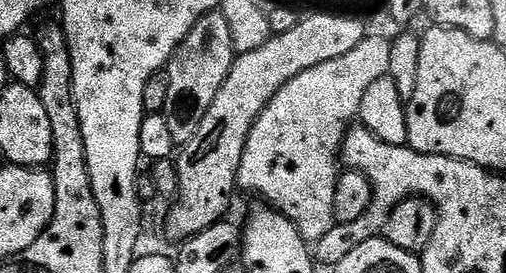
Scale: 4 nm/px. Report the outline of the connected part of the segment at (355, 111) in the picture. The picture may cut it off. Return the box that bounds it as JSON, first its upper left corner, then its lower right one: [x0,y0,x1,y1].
[237,34,390,245]

